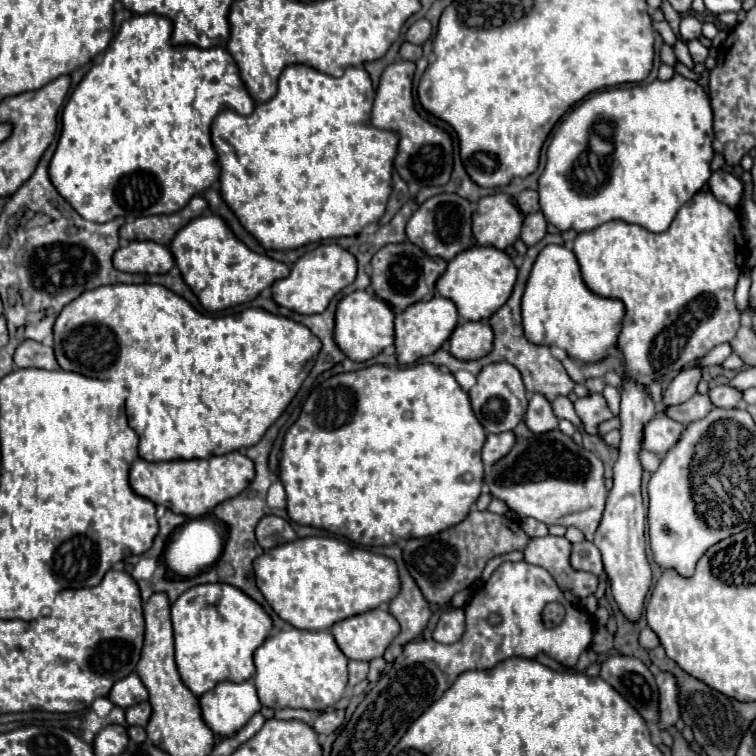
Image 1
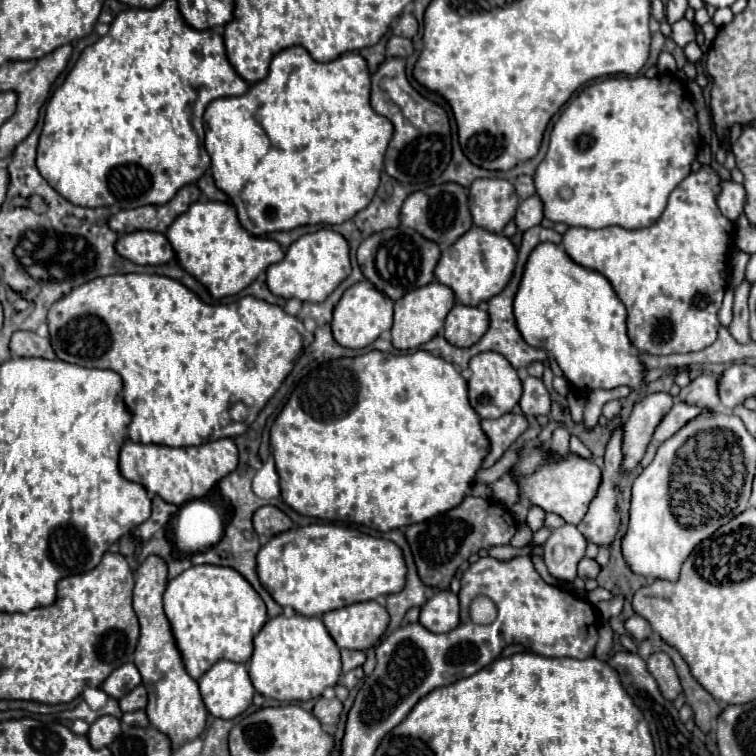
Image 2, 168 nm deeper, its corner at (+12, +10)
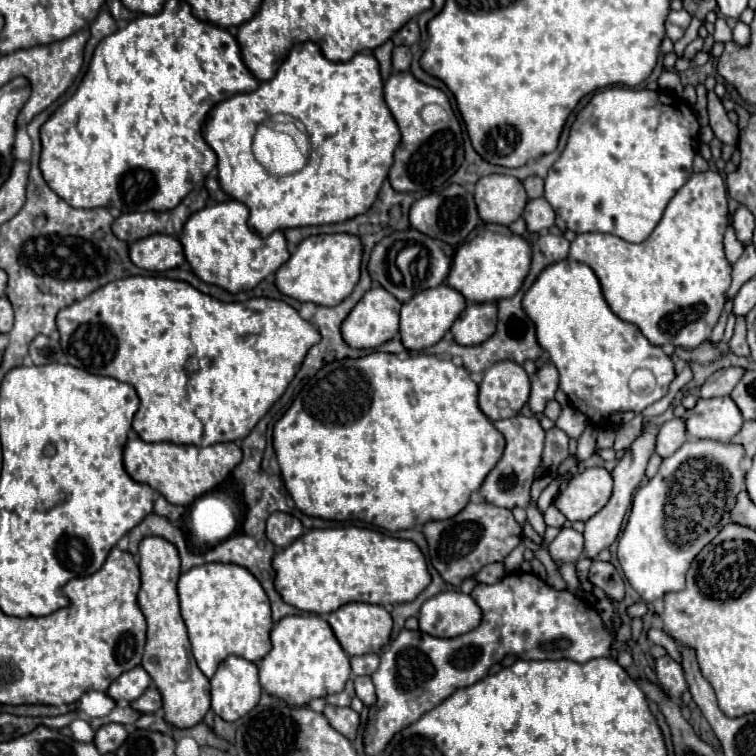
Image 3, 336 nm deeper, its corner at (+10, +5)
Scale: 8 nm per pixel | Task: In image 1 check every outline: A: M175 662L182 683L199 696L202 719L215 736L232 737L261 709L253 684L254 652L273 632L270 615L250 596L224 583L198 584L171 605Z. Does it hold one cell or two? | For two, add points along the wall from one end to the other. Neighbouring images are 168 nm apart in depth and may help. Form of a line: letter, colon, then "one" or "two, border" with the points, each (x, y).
A: two, border (251, 680), (246, 679), (240, 682), (220, 681), (199, 697)

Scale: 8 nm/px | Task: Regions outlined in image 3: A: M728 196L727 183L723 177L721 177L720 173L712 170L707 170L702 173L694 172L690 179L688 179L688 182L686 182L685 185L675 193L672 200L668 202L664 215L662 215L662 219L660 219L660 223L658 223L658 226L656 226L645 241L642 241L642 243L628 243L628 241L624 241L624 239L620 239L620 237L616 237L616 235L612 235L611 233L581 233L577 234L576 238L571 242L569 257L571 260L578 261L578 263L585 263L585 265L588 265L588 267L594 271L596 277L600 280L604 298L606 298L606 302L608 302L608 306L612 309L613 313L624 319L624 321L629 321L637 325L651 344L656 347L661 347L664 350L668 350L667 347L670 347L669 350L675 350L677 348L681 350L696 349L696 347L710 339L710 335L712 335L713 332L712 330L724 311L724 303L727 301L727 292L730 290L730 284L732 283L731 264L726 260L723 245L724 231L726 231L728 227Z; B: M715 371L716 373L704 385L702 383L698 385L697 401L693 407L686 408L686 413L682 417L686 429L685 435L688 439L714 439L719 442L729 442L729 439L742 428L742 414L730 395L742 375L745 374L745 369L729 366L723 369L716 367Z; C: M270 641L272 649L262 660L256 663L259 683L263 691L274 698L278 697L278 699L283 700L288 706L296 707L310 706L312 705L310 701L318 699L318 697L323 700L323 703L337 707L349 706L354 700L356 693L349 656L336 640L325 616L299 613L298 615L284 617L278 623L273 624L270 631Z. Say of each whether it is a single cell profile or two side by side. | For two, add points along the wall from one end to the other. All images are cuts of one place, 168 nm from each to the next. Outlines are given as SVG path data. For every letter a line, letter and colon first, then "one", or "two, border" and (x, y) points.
A: one
B: two, border (729, 396), (713, 397), (698, 397)
C: two, border (351, 676), (345, 682), (342, 690), (329, 694), (323, 700)

